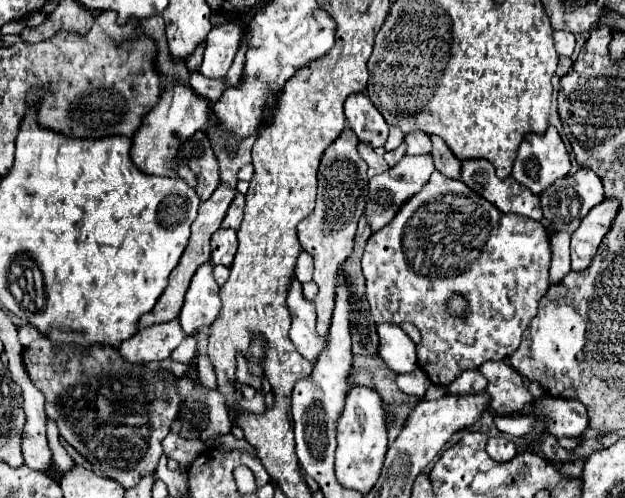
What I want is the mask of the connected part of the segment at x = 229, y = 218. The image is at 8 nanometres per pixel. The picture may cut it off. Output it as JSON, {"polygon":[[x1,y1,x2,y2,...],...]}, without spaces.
{"polygon":[[236,191,234,195,234,201,230,203,230,209,222,221,222,227,232,227,232,229,238,229,240,223,242,223,242,209,244,209,244,195,240,191]]}

